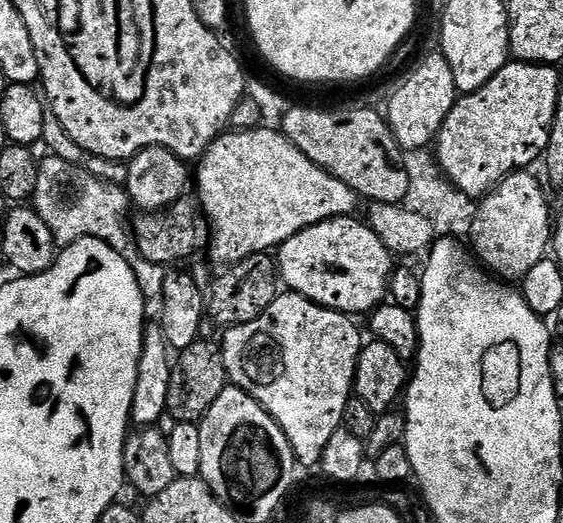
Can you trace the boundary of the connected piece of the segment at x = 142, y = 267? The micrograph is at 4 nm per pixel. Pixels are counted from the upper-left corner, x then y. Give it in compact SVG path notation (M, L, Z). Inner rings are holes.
M47 157L39 161L33 208L41 215L41 219L45 219L56 246L72 245L82 237L96 237L109 243L109 247L117 250L125 259L125 263L133 267L133 275L144 298L159 299L169 269L166 265L149 263L149 259L140 255L138 247L135 246L132 230L129 228L129 221L123 218L123 208L128 208L128 205L127 194L120 186L118 189L117 186L110 185L91 173L78 173L69 162L62 161L59 157ZM67 189L71 189L71 197L67 194Z

